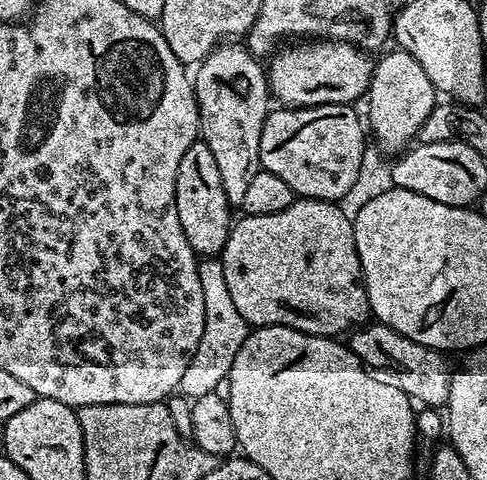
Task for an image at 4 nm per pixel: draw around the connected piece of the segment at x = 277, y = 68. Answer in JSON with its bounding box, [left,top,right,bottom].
[266,40,373,108]

